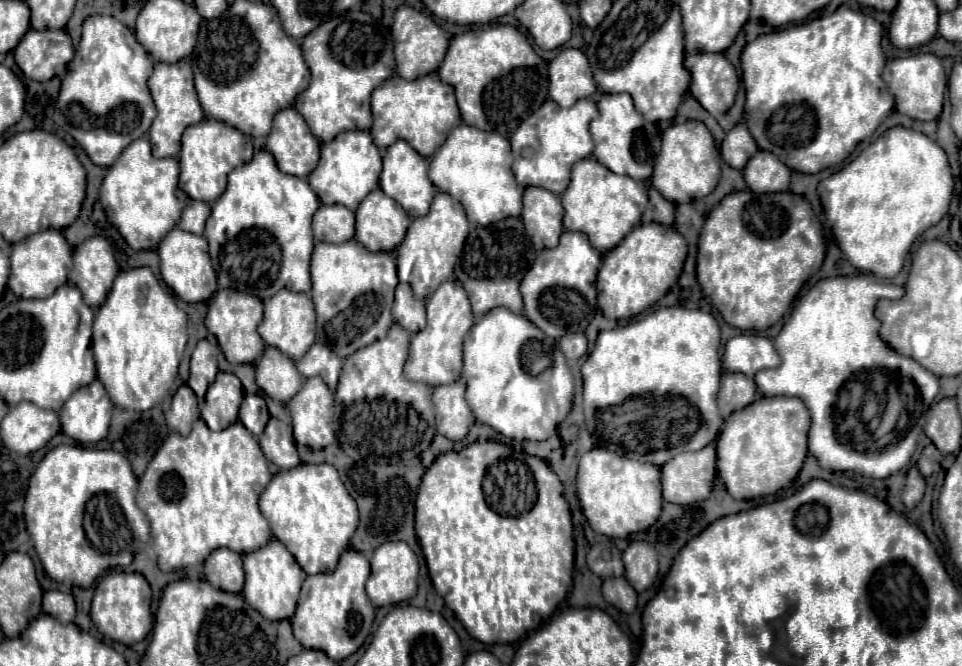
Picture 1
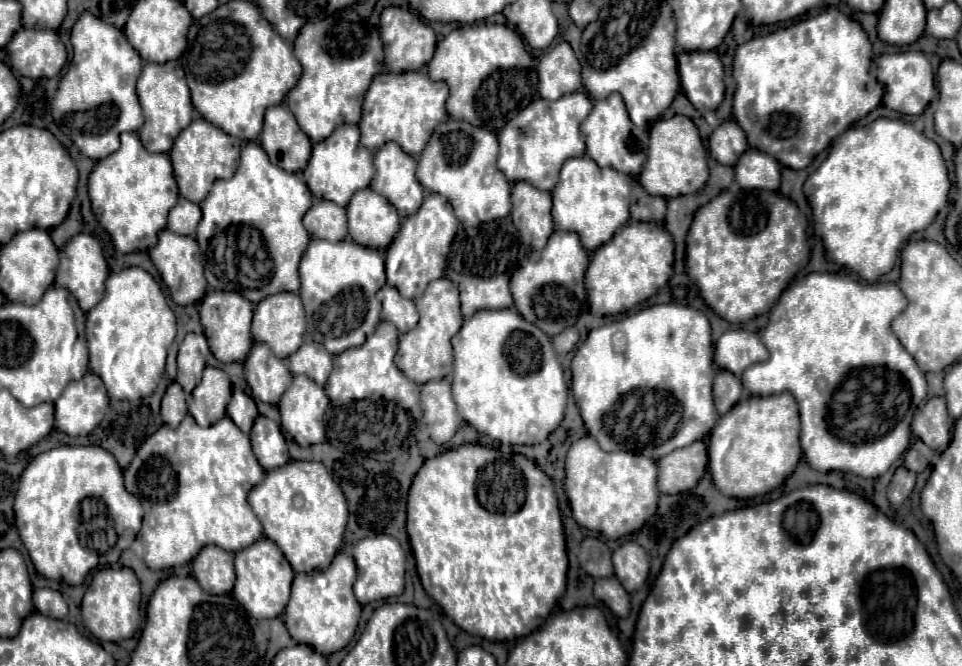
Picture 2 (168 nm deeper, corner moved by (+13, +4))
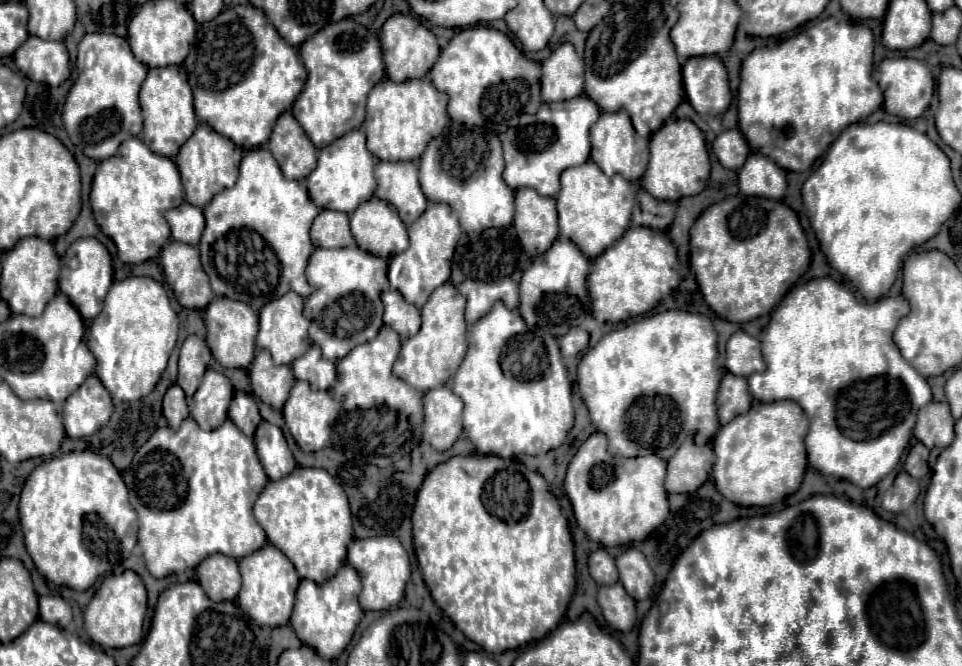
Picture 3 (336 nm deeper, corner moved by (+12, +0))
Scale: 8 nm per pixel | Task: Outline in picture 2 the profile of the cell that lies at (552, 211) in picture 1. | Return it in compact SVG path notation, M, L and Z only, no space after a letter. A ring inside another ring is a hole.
M515 182L511 202L511 220L521 234L521 240L533 250L541 250L553 232L551 192L537 190L529 182Z

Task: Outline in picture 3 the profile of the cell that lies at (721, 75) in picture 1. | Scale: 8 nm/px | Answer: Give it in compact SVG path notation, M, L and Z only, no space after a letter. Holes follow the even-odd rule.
M716 56L690 58L682 66L688 102L700 116L720 116L732 102L728 70Z

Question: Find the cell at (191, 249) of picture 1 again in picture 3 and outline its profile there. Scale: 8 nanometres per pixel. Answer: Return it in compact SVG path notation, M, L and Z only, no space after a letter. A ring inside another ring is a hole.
M172 240L162 248L160 264L166 282L172 286L174 296L184 308L204 310L206 304L210 304L214 292L210 288L210 278L202 270L196 246Z

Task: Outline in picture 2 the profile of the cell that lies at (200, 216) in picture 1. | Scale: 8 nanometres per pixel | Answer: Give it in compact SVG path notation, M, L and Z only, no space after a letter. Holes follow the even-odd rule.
M179 198L177 204L169 212L169 224L167 228L177 234L195 236L195 228L201 220L201 208L195 202L189 202L185 198Z

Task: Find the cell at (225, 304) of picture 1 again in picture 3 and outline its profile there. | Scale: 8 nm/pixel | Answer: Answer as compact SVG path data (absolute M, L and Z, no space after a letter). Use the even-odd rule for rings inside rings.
M214 298L206 312L206 342L204 340L204 346L202 346L202 360L206 364L206 370L208 369L212 356L224 366L224 368L248 368L252 358L254 358L254 338L256 338L256 332L258 332L258 314L248 306L248 304L242 304L238 300L230 300L230 298Z

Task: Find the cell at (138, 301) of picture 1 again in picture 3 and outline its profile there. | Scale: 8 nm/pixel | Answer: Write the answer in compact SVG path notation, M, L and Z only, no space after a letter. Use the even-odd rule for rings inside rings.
M130 276L114 282L106 294L102 312L94 318L88 334L88 348L96 356L96 374L116 400L140 400L160 380L168 356L176 346L178 316L160 282L144 276Z

